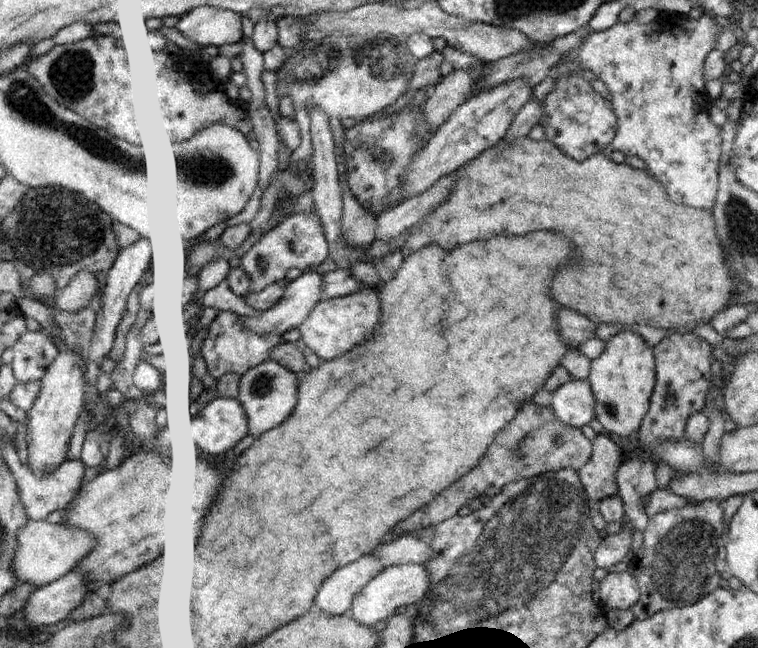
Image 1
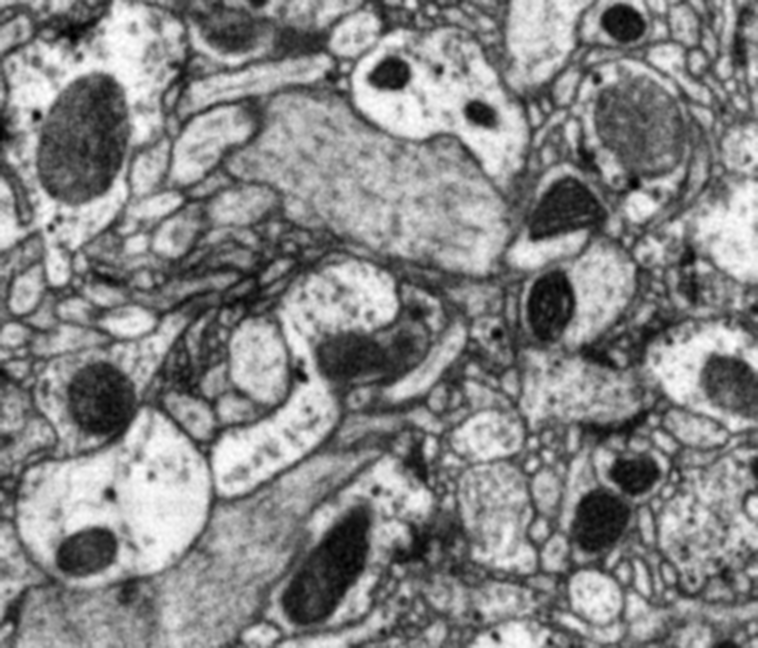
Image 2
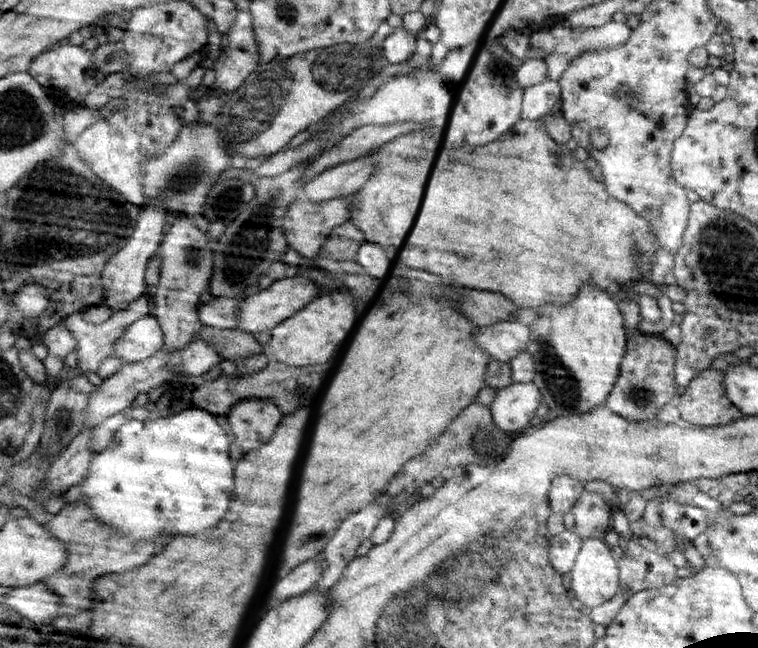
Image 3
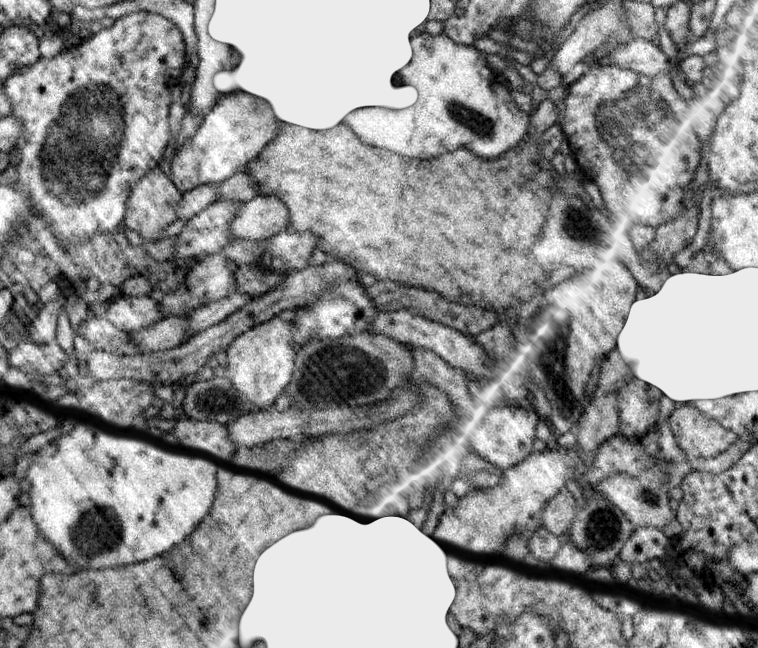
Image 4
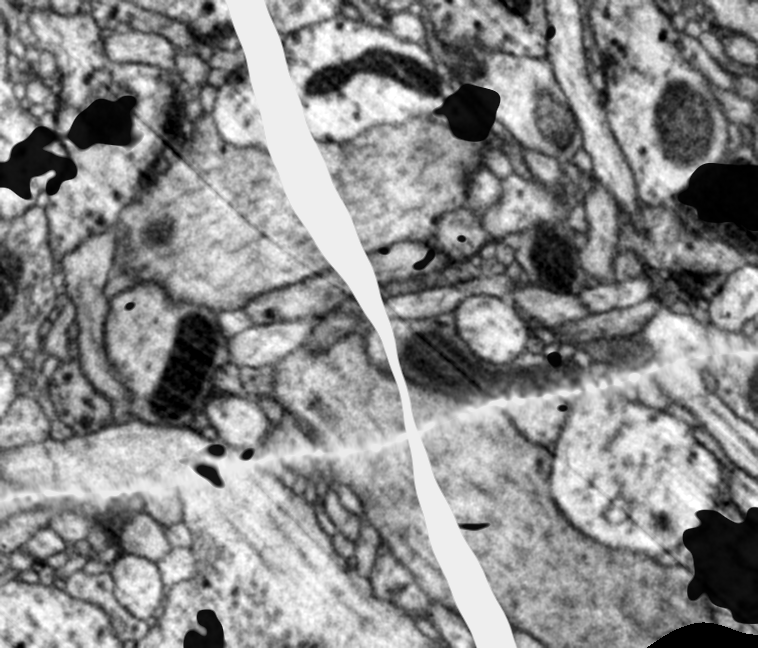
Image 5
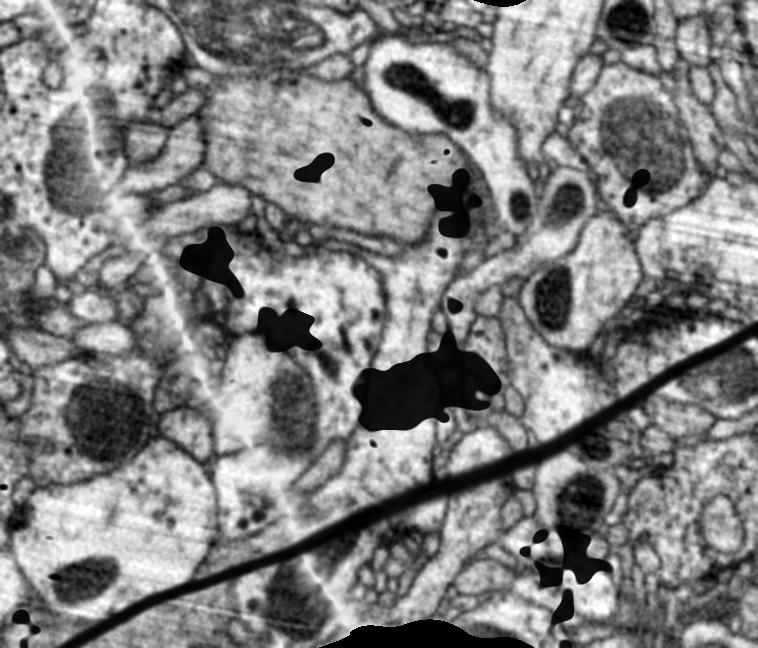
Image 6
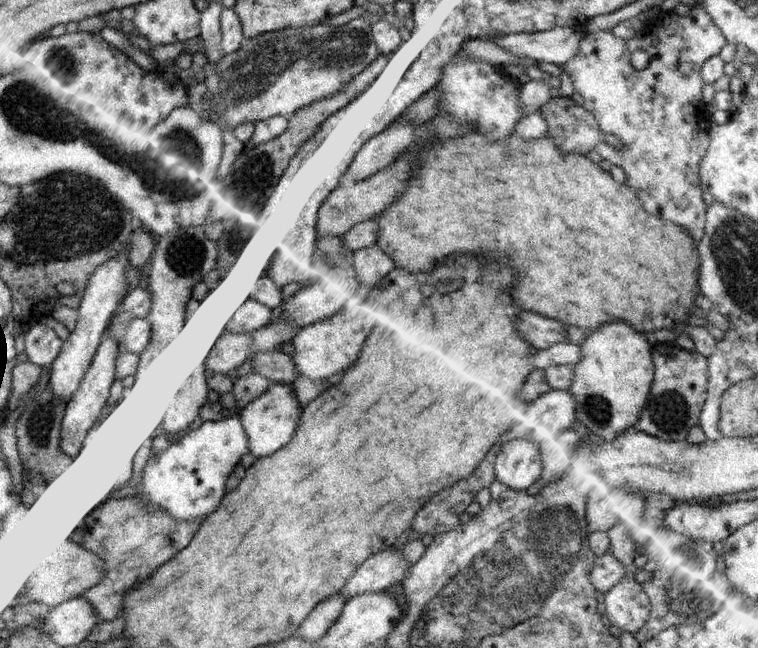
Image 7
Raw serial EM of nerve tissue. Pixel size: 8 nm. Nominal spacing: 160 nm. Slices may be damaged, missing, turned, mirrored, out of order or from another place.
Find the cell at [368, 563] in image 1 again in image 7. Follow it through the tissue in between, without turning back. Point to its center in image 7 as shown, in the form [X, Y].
[324, 617]

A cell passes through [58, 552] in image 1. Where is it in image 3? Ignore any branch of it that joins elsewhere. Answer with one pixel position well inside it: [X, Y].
[25, 552]

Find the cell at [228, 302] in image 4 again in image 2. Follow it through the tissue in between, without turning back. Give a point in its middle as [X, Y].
[90, 397]

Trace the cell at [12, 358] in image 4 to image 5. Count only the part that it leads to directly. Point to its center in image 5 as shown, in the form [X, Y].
[667, 332]

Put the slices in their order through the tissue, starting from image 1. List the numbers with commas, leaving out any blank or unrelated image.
1, 7, 3, 5, 4, 2, 6

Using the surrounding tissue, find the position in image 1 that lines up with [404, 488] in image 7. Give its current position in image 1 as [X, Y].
[400, 474]

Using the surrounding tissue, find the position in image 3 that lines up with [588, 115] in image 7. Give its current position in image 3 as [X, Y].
[573, 107]

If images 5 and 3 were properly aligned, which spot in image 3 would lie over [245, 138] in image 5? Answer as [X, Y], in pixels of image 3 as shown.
[488, 128]

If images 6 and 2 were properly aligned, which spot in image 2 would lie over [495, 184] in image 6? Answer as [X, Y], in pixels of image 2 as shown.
[493, 180]

